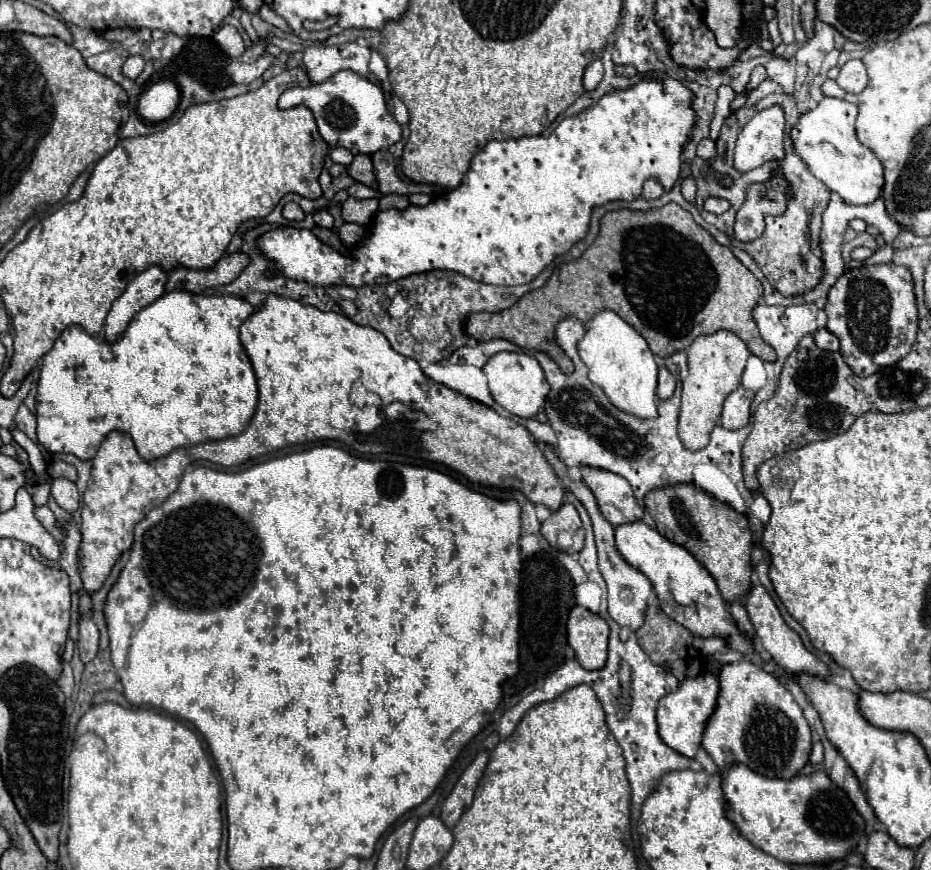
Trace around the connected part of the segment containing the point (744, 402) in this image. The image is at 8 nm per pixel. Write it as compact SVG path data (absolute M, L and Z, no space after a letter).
M744 386L736 388L724 402L720 424L726 430L738 430L738 428L746 426L750 420L752 400L754 400L754 394L750 390L746 390Z

